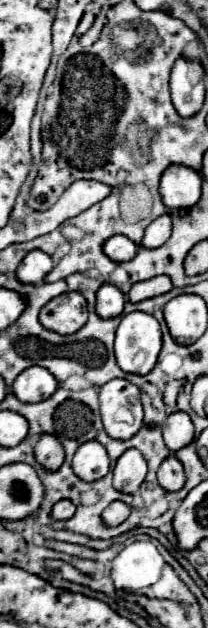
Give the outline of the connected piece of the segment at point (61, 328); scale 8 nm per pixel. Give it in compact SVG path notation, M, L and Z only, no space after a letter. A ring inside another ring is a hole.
M76 291L62 293L62 295L50 299L40 309L40 323L46 329L60 333L60 335L76 333L86 321L88 321L86 299Z

